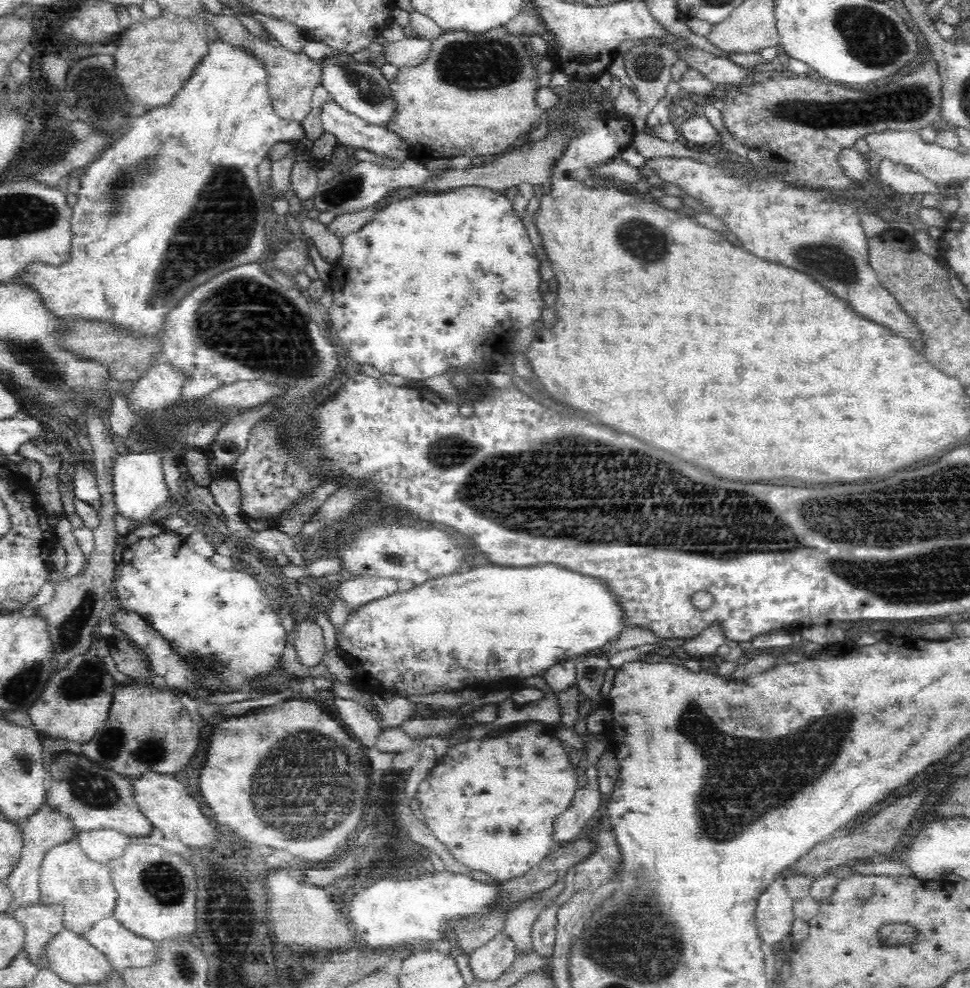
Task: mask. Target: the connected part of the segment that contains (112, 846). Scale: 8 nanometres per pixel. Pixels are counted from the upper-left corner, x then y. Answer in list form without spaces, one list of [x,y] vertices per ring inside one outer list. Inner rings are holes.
[[[112,829],[79,830],[75,838],[90,860],[103,864],[122,856],[130,839],[128,835]]]

